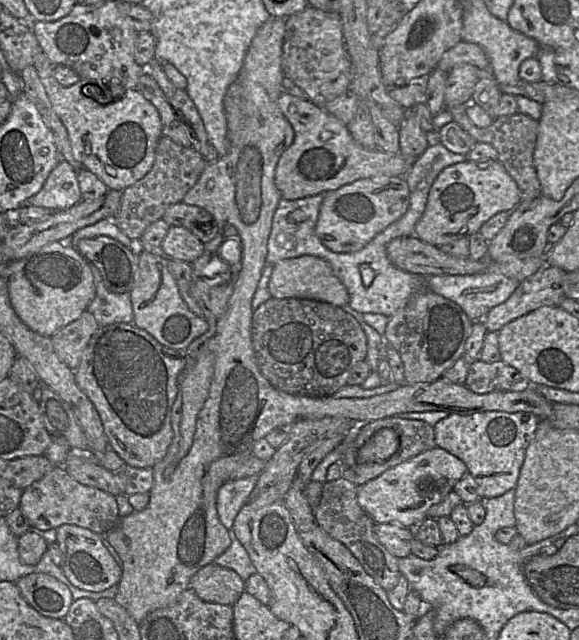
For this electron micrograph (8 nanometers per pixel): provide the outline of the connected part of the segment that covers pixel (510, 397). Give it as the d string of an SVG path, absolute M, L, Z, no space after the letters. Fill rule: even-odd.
M271 16L266 22L264 22L256 32L256 35L251 41L251 44L247 50L247 53L244 57L244 61L237 76L237 81L241 84L243 88L243 127L240 127L235 133L230 135L229 148L226 154L222 157L218 157L214 162L209 162L206 164L205 169L202 174L196 181L196 183L189 189L186 195L183 198L183 202L189 205L195 205L207 211L215 220L218 225L218 229L223 231L223 238L219 241L219 244L228 237L237 234L239 244L236 245L236 252L238 252L238 267L237 269L229 269L228 272L232 274L232 277L235 278L235 287L232 293L232 296L229 299L227 311L221 318L216 318L209 309L205 306L202 300L197 300L196 304L198 307L202 308L204 313L204 320L207 321L209 328L208 330L201 336L195 338L190 345L183 351L187 366L192 364L192 361L195 359L199 349L204 344L214 355L214 373L211 380L208 397L199 412L196 420L196 429L193 436L193 441L188 452L177 462L172 475L170 478L165 478L165 468L160 471L160 474L154 474L154 483L149 492L150 500L147 507L141 511L133 511L132 514L119 517L118 522L115 526L109 530L105 537L107 537L110 544L117 551L118 555L122 560L122 576L120 581L118 582L117 594L115 595L115 601L125 608L128 613L133 617L133 619L139 624L143 621L143 619L152 611L167 607L171 605L178 596L187 588L189 588L190 580L192 576L200 570L205 565L214 562L215 558L221 555L231 544L231 530L226 529L219 520L217 509L216 509L216 496L219 488L230 479L230 473L236 468L236 466L241 463L244 459L252 456L252 448L254 443L264 438L270 431L275 428L288 428L291 424L296 421L302 419L322 419L325 417L333 417L340 416L353 420L355 423L361 424L368 421L378 420L382 418L393 417L400 413L408 413L408 412L428 412L428 411L443 411L449 414L460 414L460 415L469 415L477 412L488 412L488 411L500 411L507 413L517 413L517 412L528 412L536 415L538 418L548 418L551 419L551 415L553 414L553 403L548 401L545 397L543 397L534 387L530 385L524 391L515 391L515 392L490 392L486 394L476 394L468 389L464 384L458 385L454 384L443 377L437 379L431 383L424 384L403 384L399 386L396 390L376 395L369 398L334 398L332 396L322 396L322 397L309 397L309 396L301 396L301 395L292 395L273 387L268 380L261 374L253 349L252 337L251 337L251 327L252 327L252 317L253 317L253 307L252 300L255 294L255 291L258 286L258 282L262 275L262 270L266 265L266 256L268 252L268 238L271 232L272 227L272 219L274 212L277 208L279 200L282 198L278 188L275 185L275 170L278 164L278 161L282 155L282 153L292 144L295 133L291 123L287 120L285 115L282 113L281 109L278 105L278 100L280 95L284 92L283 80L285 74L282 69L282 48L284 42L285 35L285 26L286 19L278 18Z

